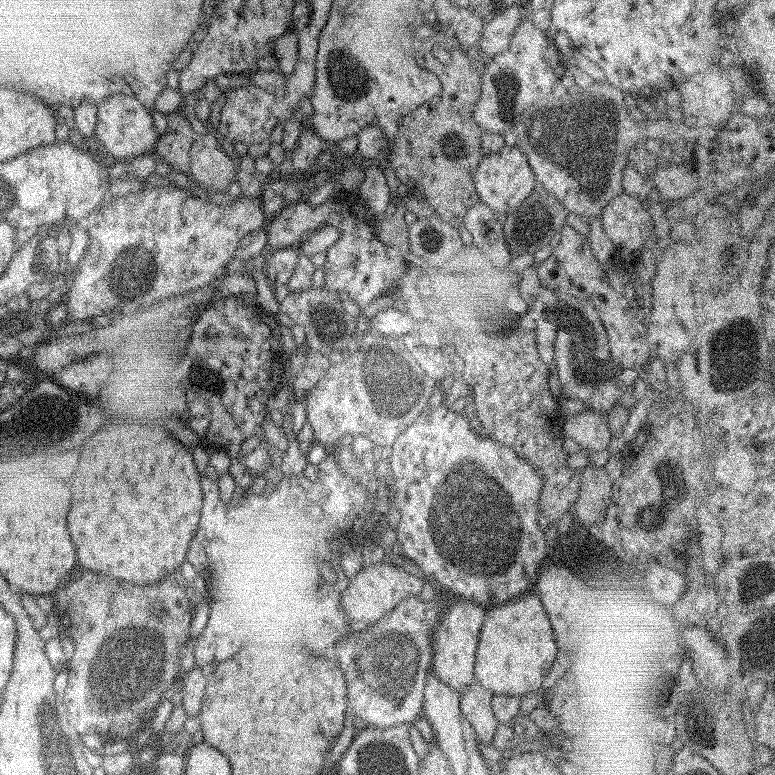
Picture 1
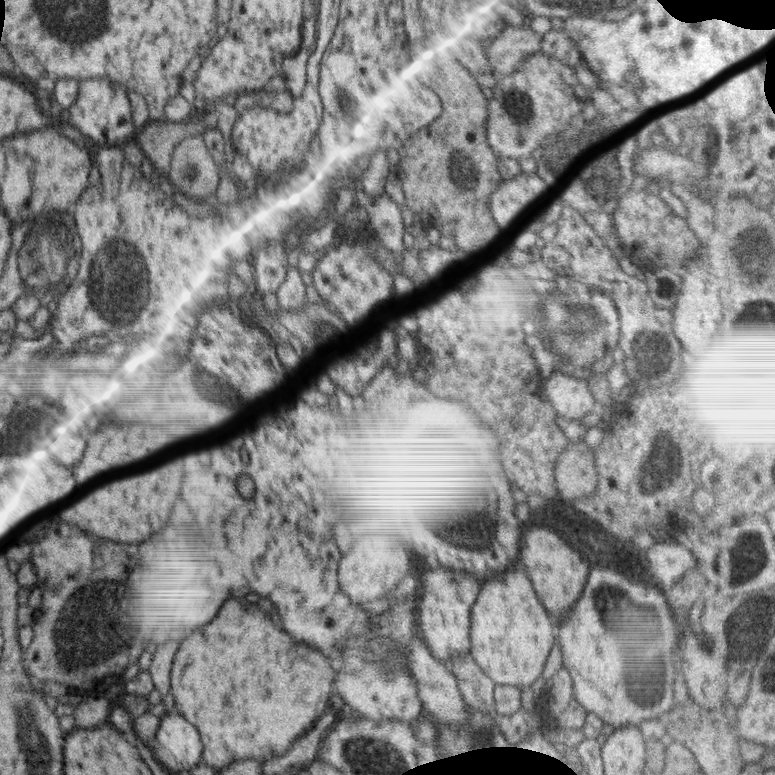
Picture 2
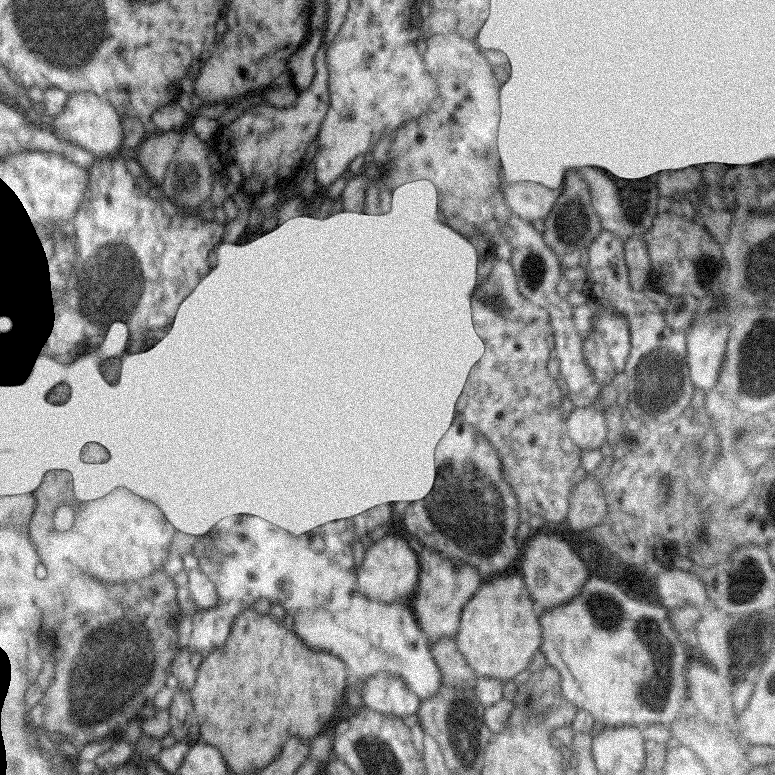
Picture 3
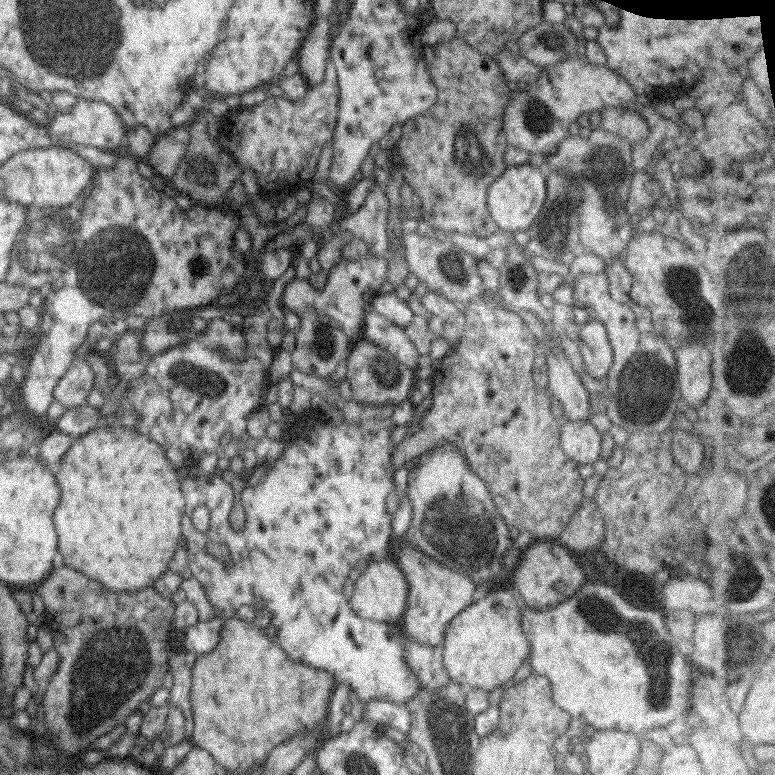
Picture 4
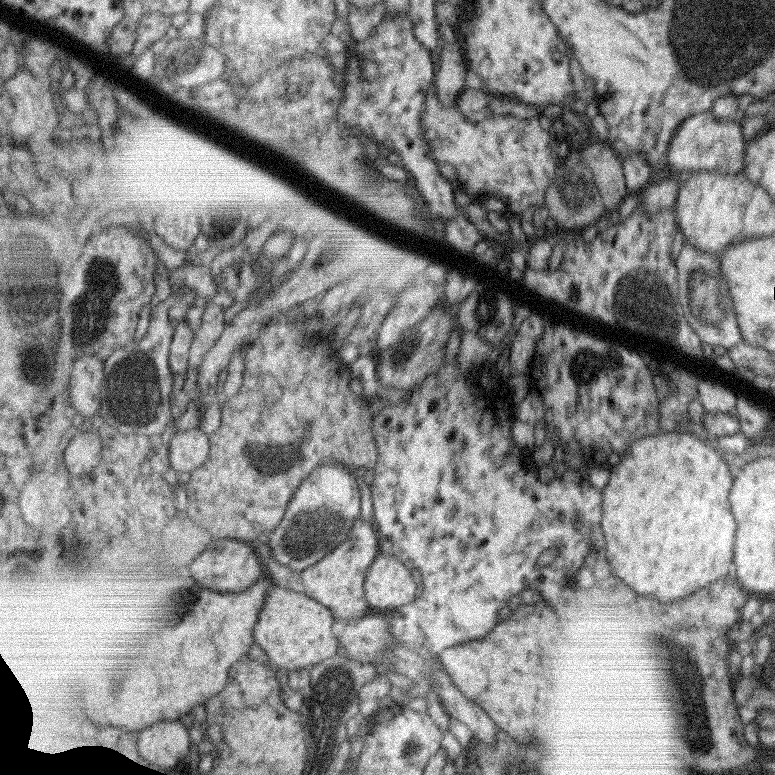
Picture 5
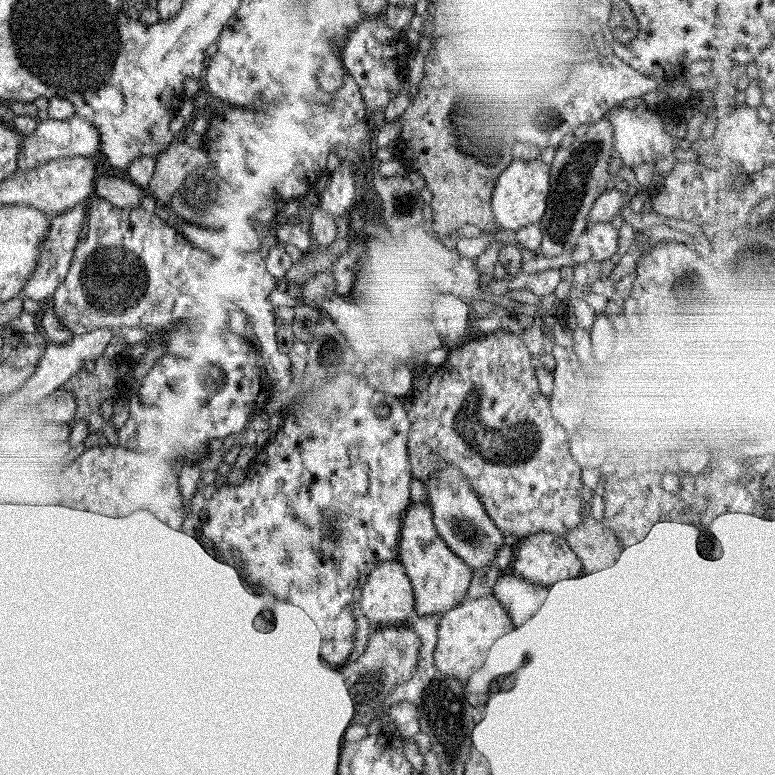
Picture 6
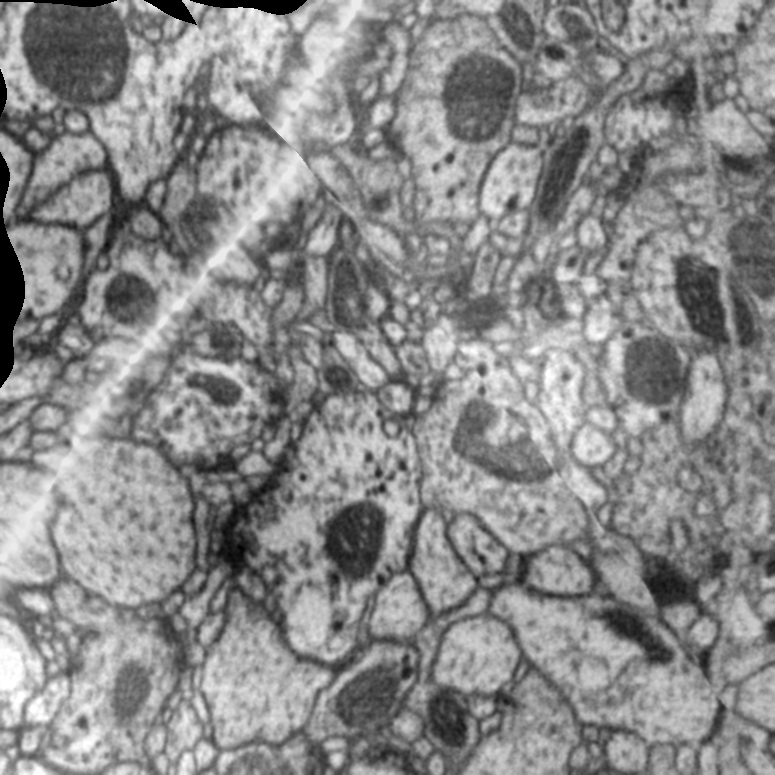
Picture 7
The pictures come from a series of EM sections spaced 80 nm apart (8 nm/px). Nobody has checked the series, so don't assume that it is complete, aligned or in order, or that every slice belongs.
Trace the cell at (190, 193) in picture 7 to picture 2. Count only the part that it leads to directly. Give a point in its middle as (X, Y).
(158, 141)

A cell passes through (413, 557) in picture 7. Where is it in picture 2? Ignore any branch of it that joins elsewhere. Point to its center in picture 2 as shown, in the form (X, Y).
(443, 621)

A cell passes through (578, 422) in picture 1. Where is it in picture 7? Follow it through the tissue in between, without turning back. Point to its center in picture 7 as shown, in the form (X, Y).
(592, 446)

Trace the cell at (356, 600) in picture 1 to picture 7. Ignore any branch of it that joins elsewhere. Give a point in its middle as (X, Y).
(398, 613)

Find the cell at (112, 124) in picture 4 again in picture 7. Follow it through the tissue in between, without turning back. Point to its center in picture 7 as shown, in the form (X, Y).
(68, 155)

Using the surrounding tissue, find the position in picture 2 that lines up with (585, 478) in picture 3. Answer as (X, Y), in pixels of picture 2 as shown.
(574, 456)

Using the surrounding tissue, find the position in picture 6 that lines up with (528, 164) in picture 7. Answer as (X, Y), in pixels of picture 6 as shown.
(538, 182)

